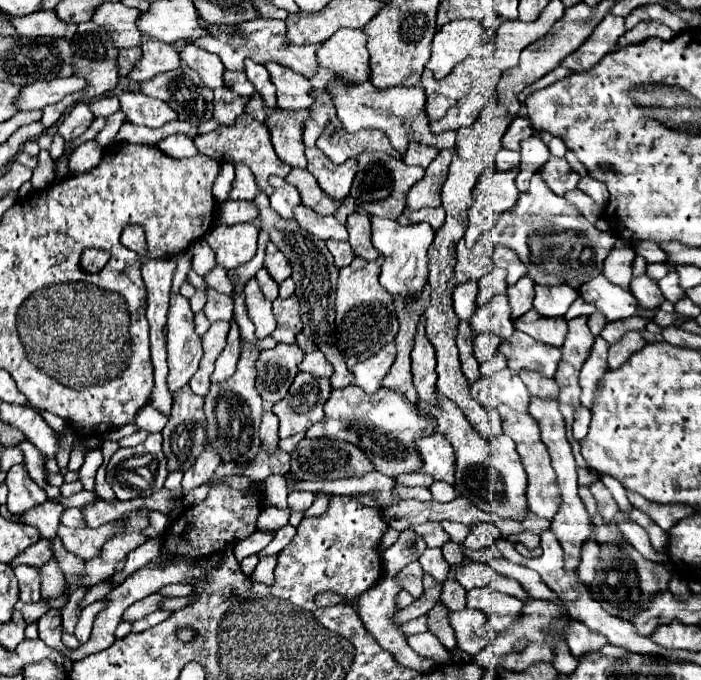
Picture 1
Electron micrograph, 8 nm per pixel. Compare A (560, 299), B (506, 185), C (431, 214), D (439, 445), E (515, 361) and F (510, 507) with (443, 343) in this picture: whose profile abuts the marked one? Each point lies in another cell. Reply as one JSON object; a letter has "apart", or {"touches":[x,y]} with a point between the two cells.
{"A":"apart","B":{"touches":[473,189]},"C":{"touches":[444,217]},"D":"apart","E":"apart","F":{"touches":[463,415]}}

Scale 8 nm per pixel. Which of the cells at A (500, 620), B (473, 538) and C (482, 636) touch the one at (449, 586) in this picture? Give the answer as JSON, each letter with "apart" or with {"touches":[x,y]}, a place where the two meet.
{"A":{"touches":[466,599]},"B":"apart","C":{"touches":[457,610]}}

